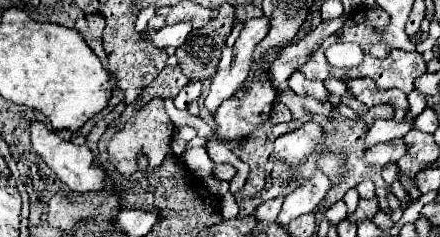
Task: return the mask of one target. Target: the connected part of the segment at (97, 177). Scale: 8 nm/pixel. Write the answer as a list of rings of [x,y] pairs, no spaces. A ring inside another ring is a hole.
[[[35,121],[31,125],[31,143],[33,143],[33,149],[41,155],[41,159],[57,173],[57,177],[71,189],[71,191],[77,191],[77,193],[89,193],[89,191],[101,191],[105,187],[105,171],[99,169],[95,163],[93,163],[93,153],[89,151],[87,145],[73,145],[73,143],[67,143],[63,141],[55,131],[47,129],[43,123]]]

